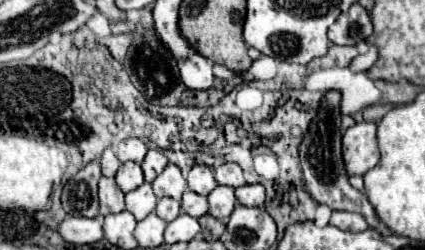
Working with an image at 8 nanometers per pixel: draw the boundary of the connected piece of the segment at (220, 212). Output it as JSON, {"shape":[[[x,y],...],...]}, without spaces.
{"shape":[[[217,186],[209,194],[209,214],[219,220],[227,220],[233,212],[235,204],[237,204],[235,188],[231,188],[231,186]]]}

